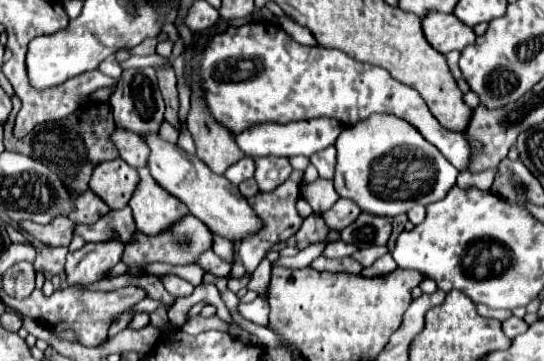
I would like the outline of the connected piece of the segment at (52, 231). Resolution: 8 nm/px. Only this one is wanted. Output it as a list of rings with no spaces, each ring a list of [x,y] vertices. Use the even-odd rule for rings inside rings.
[[[57,217],[47,225],[37,225],[33,221],[21,221],[19,227],[49,247],[61,247],[61,245],[67,247],[73,237],[73,223],[67,217]]]

